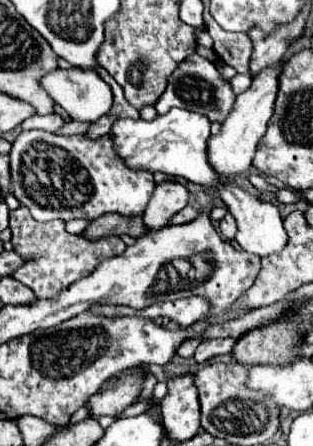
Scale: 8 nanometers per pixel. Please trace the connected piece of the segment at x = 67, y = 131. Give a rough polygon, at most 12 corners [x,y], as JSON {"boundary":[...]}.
{"boundary":[[77,121],[65,123],[55,135],[73,135],[85,133],[89,123]]}

